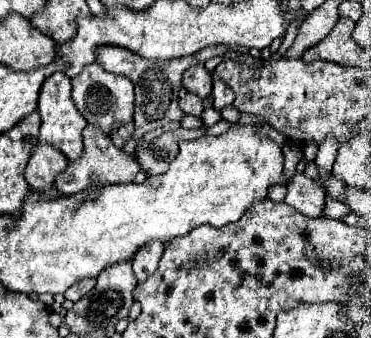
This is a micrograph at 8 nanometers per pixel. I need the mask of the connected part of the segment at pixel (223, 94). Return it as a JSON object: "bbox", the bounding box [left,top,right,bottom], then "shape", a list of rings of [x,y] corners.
{"bbox":[212,72,234,110],"shape":[[[212,72],[212,98],[214,98],[214,108],[222,110],[226,104],[234,102],[234,94],[230,90],[228,84],[224,84],[222,80],[218,80],[220,76],[216,76],[216,72]]]}

